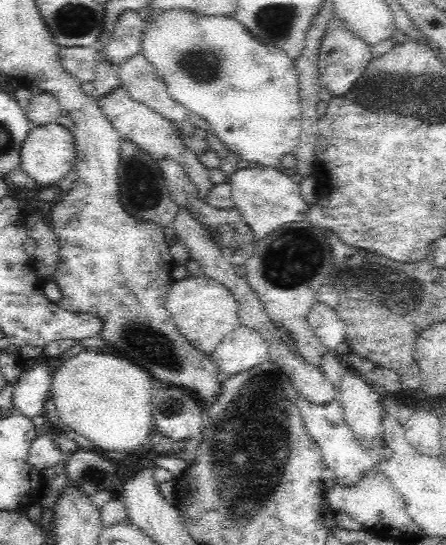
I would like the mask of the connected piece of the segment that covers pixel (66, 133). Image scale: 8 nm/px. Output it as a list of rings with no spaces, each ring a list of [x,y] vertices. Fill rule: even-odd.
[[[48,124],[35,127],[24,140],[20,152],[20,169],[31,177],[39,188],[57,184],[66,177],[75,163],[75,137],[71,129],[60,124]]]

